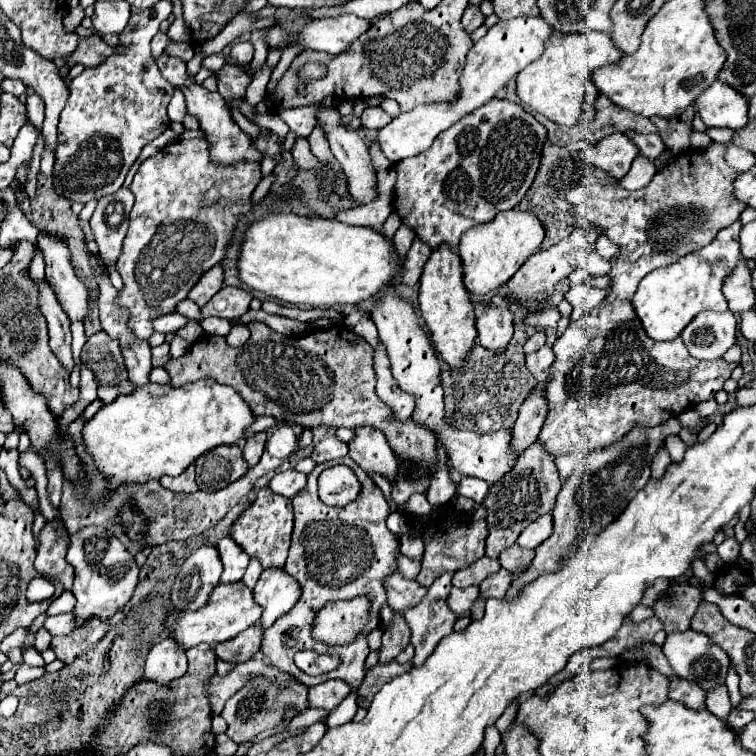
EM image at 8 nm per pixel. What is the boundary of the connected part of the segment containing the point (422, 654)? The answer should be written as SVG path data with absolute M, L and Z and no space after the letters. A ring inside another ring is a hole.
M446 572L436 578L434 584L428 588L426 598L418 606L404 612L404 618L412 630L410 642L416 648L412 660L414 666L424 664L424 660L430 656L430 652L434 652L438 642L454 628L456 614L446 604L446 598L452 590L452 576L454 572Z

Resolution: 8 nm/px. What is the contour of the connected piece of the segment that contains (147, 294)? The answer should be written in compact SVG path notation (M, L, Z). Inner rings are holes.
M206 138L174 140L172 144L164 146L158 154L150 156L148 160L144 160L144 162L140 164L140 168L138 168L138 172L136 172L132 184L130 184L130 190L132 190L136 202L134 202L132 212L130 212L130 216L128 216L128 218L130 218L130 228L128 228L128 234L126 234L126 238L124 238L122 256L118 258L118 274L120 274L122 280L124 280L124 290L120 292L118 304L120 304L120 306L126 306L126 308L130 310L130 328L132 328L132 332L134 332L138 338L148 340L148 338L152 336L152 332L154 332L150 320L154 320L154 318L160 316L160 314L170 314L170 312L174 312L174 306L176 306L180 300L184 300L184 298L188 296L190 288L198 282L198 278L200 278L206 270L210 270L212 266L216 266L218 262L222 262L222 258L224 258L226 252L228 252L228 246L230 246L230 240L232 240L236 222L238 222L246 212L252 210L250 204L246 204L246 196L252 194L252 190L256 188L256 184L260 182L260 178L262 178L262 174L260 174L260 164L258 164L258 162L240 162L240 164L234 164L234 166L218 166L218 164L214 164L214 162L208 158L208 140L206 140ZM210 188L218 188L218 192L222 192L222 204L210 204L210 206L204 206L204 204L202 204L202 196L206 196L206 192L208 192Z

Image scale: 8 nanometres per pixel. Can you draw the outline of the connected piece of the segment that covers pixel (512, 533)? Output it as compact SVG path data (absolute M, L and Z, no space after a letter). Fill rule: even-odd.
M534 442L528 450L518 456L516 466L496 484L490 486L486 500L476 504L474 500L462 502L462 506L484 506L486 508L486 524L488 524L488 538L486 538L486 556L498 556L504 548L512 546L520 536L526 524L532 524L538 516L550 512L556 502L556 494L560 492L560 478L554 466L554 458L542 450L540 442Z

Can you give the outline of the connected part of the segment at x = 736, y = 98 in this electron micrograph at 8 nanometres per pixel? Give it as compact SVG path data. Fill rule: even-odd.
M720 80L706 88L694 104L696 112L708 128L742 130L748 124L746 98L728 84L722 84Z

